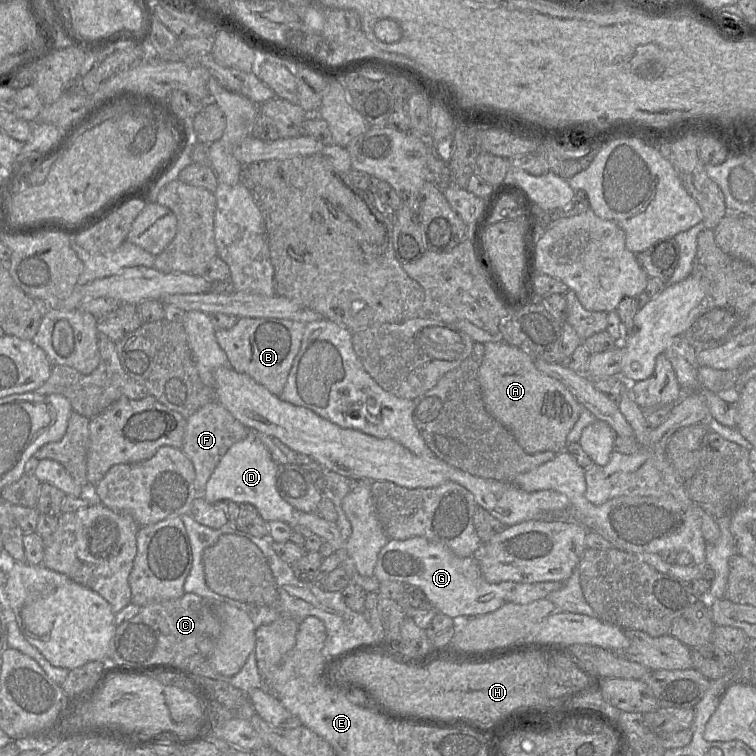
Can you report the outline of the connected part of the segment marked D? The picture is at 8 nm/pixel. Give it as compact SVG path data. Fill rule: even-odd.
M249 433L249 436L245 439L233 444L221 458L207 481L204 499L210 504L222 500L230 500L238 504L251 504L257 508L266 522L282 521L289 524L291 528L296 525L306 526L323 541L329 542L333 546L334 553L340 555L342 559L340 566L352 578L358 571L353 560L346 553L347 539L342 537L336 524L326 521L315 513L302 512L291 506L280 496L276 486L278 465L278 462L263 443L256 436Z

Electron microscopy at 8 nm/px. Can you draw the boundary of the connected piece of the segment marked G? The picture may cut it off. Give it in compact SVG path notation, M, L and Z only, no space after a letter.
M424 537L390 539L378 554L374 576L379 582L398 581L419 588L436 613L452 619L458 616L482 616L494 612L505 603L529 604L546 598L549 593L564 585L563 582L555 581L531 584L512 581L489 583L483 578L475 556L460 558L444 545Z

